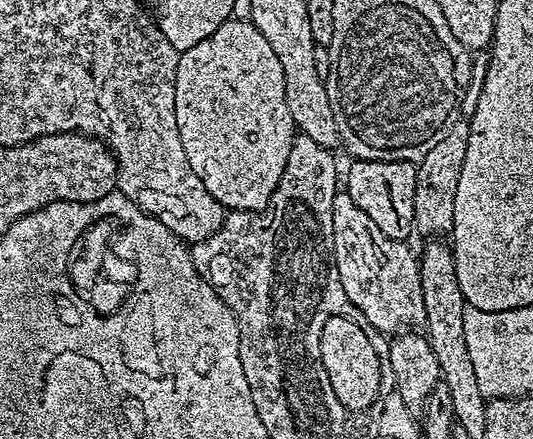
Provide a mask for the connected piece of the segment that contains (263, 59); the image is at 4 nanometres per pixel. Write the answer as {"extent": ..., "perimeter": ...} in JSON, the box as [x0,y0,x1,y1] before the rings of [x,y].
{"extent":[175,20,297,211],"perimeter":[[[250,20],[235,21],[223,22],[221,28],[217,28],[217,32],[213,32],[213,36],[201,40],[201,44],[193,44],[193,48],[180,53],[177,76],[175,77],[177,132],[181,132],[181,144],[185,147],[185,157],[189,159],[189,168],[193,168],[193,172],[197,172],[197,176],[201,176],[201,184],[205,184],[205,188],[209,192],[209,196],[213,196],[213,200],[217,200],[228,211],[260,210],[269,204],[269,200],[281,180],[281,172],[285,172],[285,164],[289,160],[289,148],[293,148],[293,140],[297,136],[297,131],[293,124],[293,116],[289,116],[289,108],[285,105],[285,72],[281,72],[281,64],[273,53],[273,47],[269,44],[269,40],[265,40],[265,36],[261,36],[261,32],[257,32],[257,28]]]}

